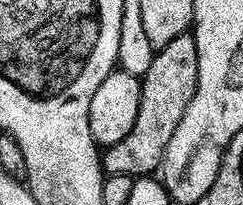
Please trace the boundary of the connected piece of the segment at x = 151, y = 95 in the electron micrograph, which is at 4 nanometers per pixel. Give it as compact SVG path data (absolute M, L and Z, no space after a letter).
M188 30L181 33L181 37L173 37L169 45L158 48L141 82L141 109L137 109L133 129L129 129L129 134L121 137L117 145L102 152L101 162L107 175L125 173L147 177L162 168L169 141L173 141L173 133L177 125L181 125L181 117L185 117L185 109L189 109L189 101L193 101L197 89L197 41L194 34Z

